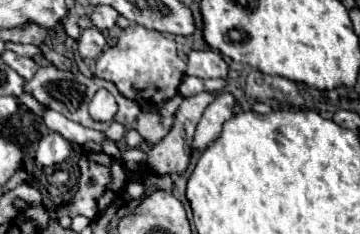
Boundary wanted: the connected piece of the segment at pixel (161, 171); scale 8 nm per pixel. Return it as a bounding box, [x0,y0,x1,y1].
[149,93,213,175]

